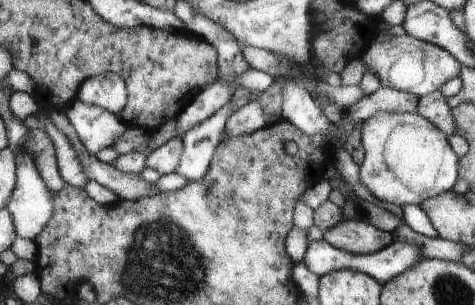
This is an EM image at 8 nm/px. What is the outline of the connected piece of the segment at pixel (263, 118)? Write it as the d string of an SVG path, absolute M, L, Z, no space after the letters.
M250 101L227 119L224 139L261 131L268 123L271 123L270 116L264 112L261 103Z

